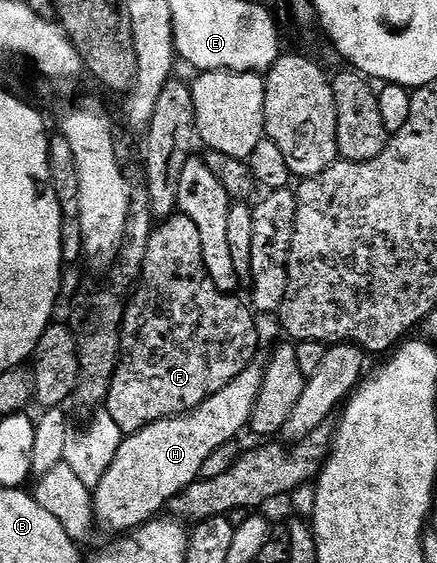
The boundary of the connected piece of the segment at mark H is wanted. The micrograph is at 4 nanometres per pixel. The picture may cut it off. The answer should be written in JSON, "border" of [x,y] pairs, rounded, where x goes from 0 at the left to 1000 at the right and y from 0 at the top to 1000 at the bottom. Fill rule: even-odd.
{"border":[[[586,636],[570,650],[561,650],[561,657],[551,657],[551,664],[542,664],[542,671],[533,671],[533,679],[524,679],[524,686],[497,693],[487,707],[469,707],[460,721],[412,739],[389,739],[350,750],[318,767],[284,773],[265,812],[259,813],[259,821],[252,821],[238,845],[213,869],[208,901],[215,929],[256,938],[263,948],[288,948],[357,922],[371,911],[364,908],[371,902],[375,908],[389,897],[394,885],[423,872],[444,853],[455,851],[455,837],[469,813],[478,813],[478,806],[487,806],[497,792],[515,792],[515,785],[540,780],[549,773],[545,767],[554,760],[558,766],[572,755],[579,721],[588,710],[588,700],[597,696],[597,679],[604,671],[604,641]]]}

